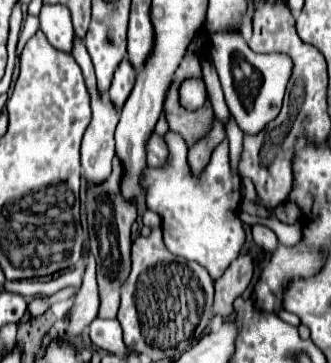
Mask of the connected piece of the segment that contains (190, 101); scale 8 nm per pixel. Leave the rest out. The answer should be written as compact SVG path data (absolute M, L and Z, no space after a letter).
M186 79L186 81L182 81L180 91L178 91L178 99L180 99L180 105L186 111L200 109L204 105L206 97L208 95L206 95L206 87L204 87L202 79Z

